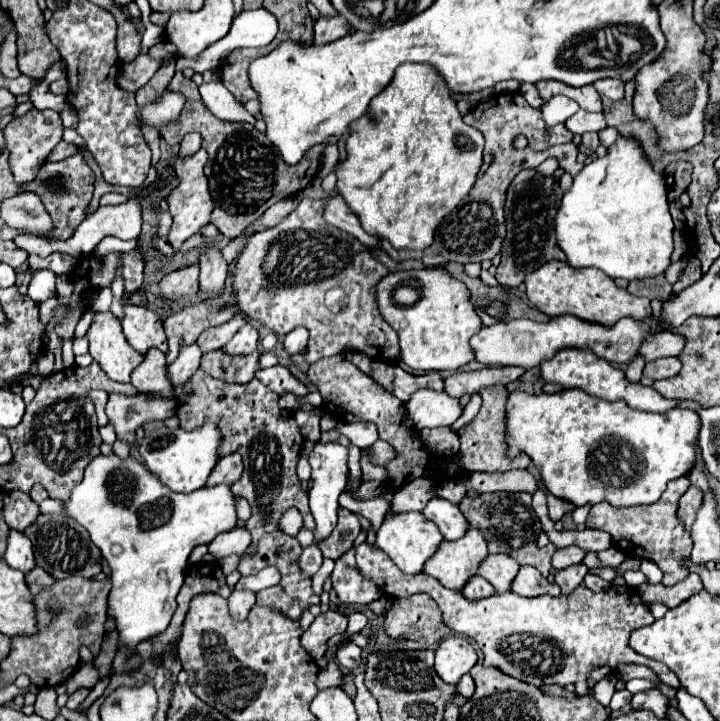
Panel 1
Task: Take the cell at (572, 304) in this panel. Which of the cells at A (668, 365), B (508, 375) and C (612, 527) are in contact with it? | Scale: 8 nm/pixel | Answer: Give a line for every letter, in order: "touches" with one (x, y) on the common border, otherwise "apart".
A: apart
B: apart
C: apart

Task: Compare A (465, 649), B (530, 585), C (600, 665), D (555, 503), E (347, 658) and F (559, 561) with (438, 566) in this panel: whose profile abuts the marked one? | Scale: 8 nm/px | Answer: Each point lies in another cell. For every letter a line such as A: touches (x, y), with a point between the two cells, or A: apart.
A: apart
B: apart
C: touches (441, 583)
D: apart
E: apart
F: apart

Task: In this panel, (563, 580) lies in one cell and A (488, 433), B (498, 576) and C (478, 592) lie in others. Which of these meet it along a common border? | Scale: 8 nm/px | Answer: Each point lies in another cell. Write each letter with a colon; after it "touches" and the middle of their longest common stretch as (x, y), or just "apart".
A: apart
B: apart
C: apart

